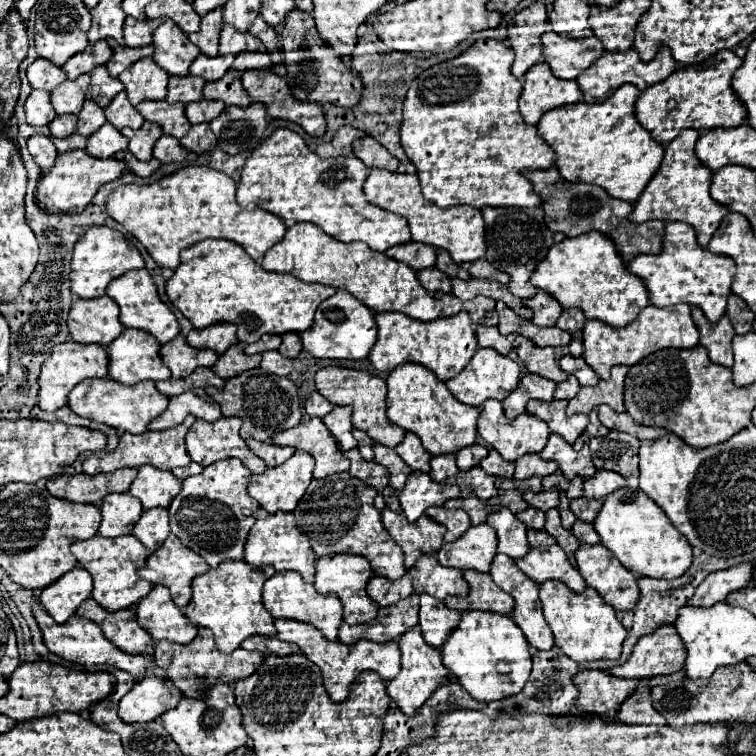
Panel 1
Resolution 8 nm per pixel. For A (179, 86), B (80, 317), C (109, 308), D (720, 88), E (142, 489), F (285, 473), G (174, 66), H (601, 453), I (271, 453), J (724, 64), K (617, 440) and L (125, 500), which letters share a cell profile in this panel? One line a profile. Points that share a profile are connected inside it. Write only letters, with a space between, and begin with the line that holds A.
A
B C
D J
E
F
G
H K
I
L

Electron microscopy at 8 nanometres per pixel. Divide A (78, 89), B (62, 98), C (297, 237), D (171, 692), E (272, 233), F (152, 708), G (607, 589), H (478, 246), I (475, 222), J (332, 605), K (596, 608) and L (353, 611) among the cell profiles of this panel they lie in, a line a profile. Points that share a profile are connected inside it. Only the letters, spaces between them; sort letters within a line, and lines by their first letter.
A B
C
D F
E
G
H I
J
K
L

